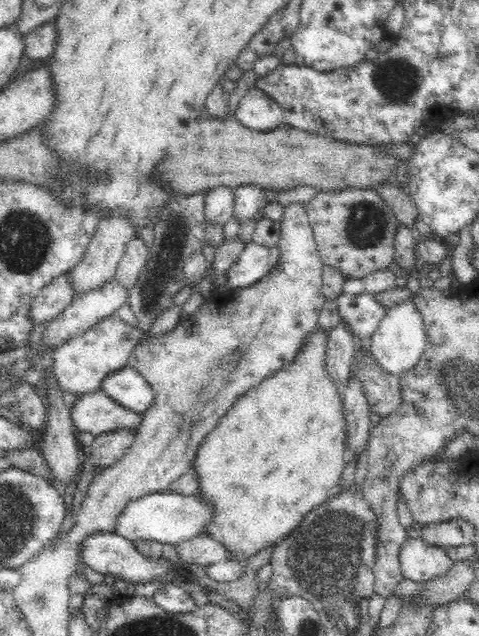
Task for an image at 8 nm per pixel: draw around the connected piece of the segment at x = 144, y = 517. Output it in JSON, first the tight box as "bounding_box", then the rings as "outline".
{"bounding_box":[115,489,211,545],"outline":[[[169,489],[144,495],[130,501],[116,519],[115,532],[131,541],[159,541],[175,545],[195,535],[203,534],[203,527],[211,519],[211,510],[195,496],[181,496]]]}

